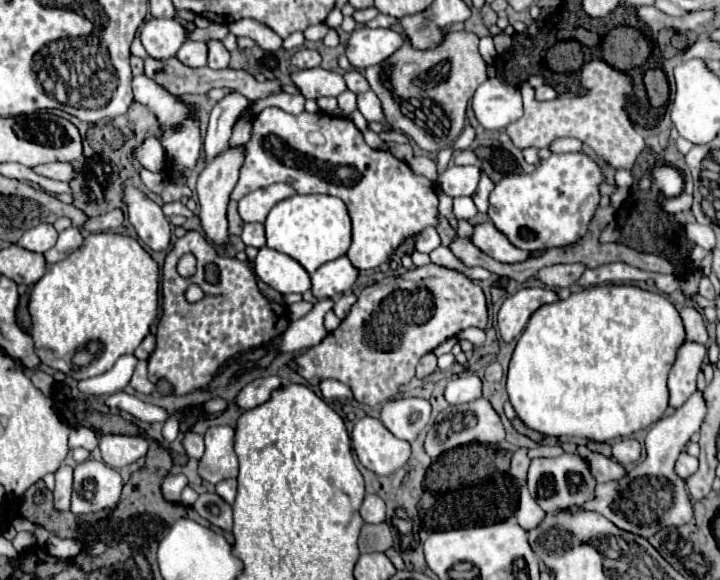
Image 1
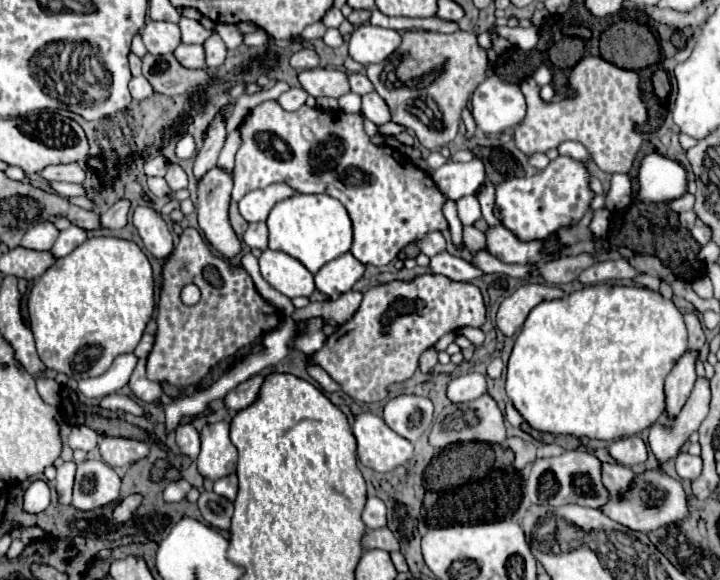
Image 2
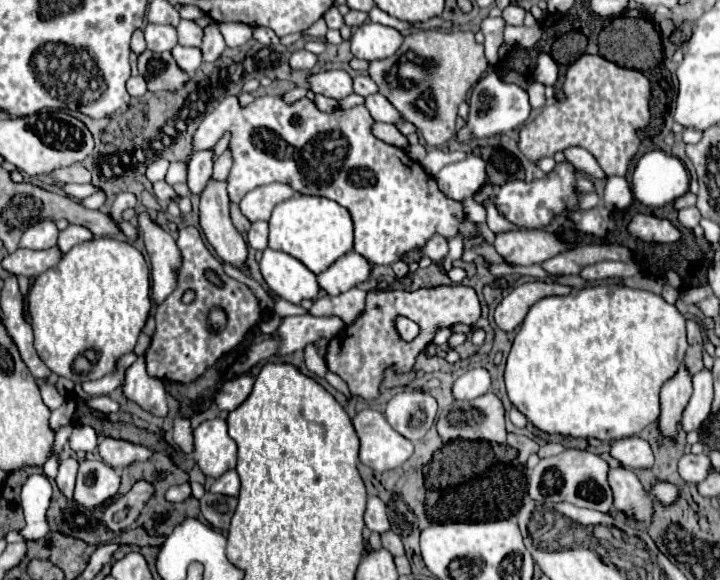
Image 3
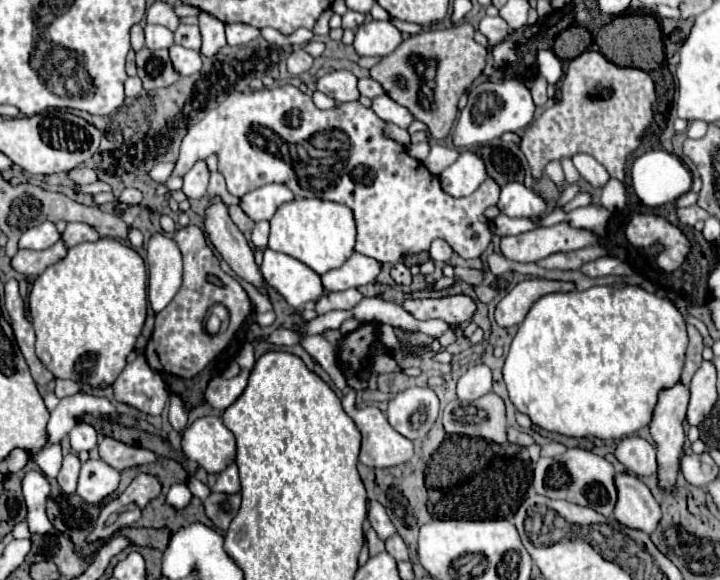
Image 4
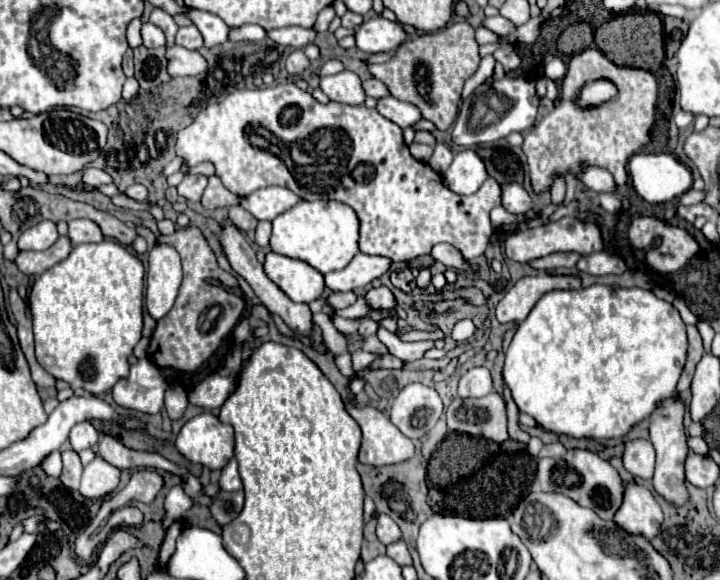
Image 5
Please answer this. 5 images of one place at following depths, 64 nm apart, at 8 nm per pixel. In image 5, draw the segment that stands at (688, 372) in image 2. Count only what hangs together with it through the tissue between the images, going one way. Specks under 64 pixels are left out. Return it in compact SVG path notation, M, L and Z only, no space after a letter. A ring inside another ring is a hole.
M676 396L660 402L660 406L650 416L650 440L656 448L654 490L674 506L682 506L690 500L690 494L686 490L686 474L684 474L688 444L686 444L686 432L682 426L682 416L684 416L684 406L678 402Z

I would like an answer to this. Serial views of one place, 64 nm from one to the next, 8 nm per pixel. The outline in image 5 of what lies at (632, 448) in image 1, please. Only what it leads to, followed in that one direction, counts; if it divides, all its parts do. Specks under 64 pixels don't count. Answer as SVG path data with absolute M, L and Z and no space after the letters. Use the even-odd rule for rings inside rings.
M632 440L626 442L624 450L624 468L642 480L650 480L654 474L654 446L650 440Z

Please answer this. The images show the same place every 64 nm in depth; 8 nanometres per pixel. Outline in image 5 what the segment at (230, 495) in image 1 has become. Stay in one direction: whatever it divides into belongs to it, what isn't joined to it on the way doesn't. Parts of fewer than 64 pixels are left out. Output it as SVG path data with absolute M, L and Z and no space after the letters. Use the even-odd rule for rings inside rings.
M232 458L224 468L222 468L222 476L220 476L220 488L222 490L240 490L242 488L242 478L238 474L238 464L236 458Z

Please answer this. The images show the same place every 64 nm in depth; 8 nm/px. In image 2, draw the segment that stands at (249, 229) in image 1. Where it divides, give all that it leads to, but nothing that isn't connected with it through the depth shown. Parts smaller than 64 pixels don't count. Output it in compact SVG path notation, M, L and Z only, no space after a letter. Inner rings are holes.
M256 222L250 224L246 234L244 234L244 242L250 248L258 248L258 250L266 250L268 248L268 228L266 222Z

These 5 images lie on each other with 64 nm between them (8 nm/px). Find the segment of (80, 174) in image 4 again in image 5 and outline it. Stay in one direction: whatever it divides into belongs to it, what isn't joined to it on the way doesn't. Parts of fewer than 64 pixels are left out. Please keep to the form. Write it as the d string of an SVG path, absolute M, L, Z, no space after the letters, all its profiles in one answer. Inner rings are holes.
M86 168L84 170L84 180L82 180L86 186L102 186L102 184L110 184L112 182L112 176L106 174L104 170L98 170L98 168Z

